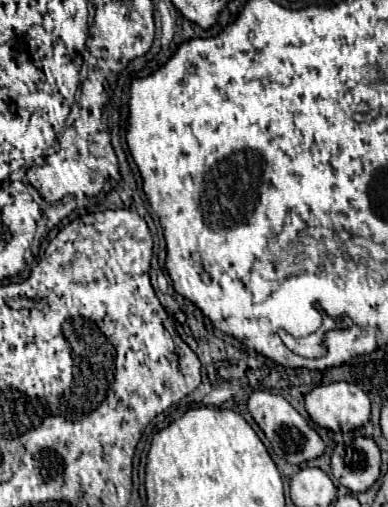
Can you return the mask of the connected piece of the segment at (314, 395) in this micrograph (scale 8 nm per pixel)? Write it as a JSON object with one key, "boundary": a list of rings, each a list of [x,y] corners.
{"boundary":[[[339,381],[315,387],[305,397],[311,419],[331,431],[353,431],[363,427],[371,417],[371,401],[357,385]]]}

